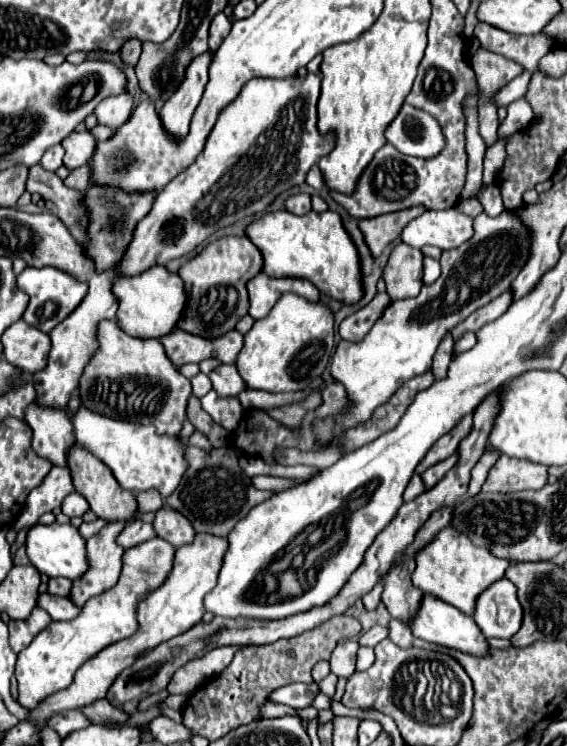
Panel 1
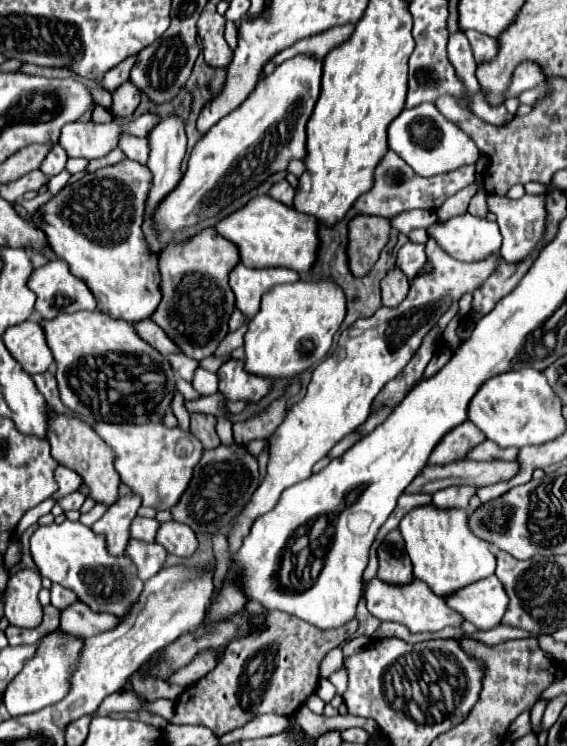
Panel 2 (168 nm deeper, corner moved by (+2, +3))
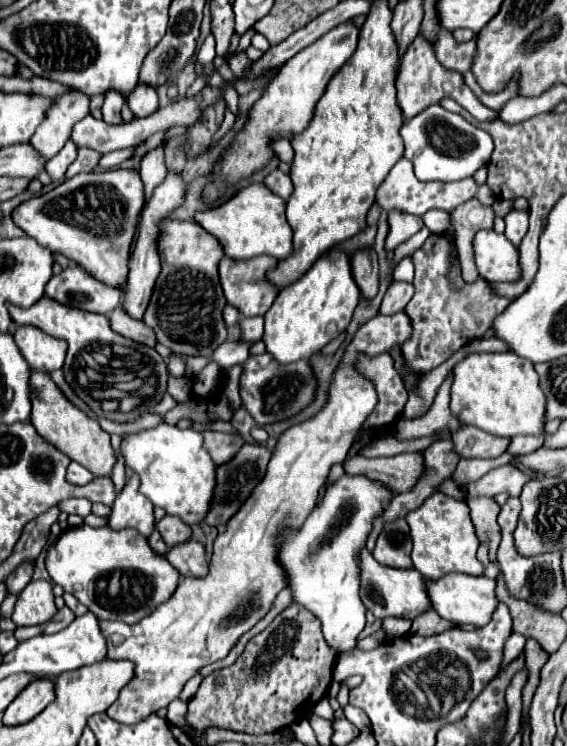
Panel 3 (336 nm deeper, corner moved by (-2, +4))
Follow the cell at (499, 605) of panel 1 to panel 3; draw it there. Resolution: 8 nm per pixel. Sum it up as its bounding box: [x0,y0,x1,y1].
[427,574,499,626]

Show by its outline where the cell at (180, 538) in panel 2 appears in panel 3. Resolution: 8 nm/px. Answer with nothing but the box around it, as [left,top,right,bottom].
[167,540,207,576]

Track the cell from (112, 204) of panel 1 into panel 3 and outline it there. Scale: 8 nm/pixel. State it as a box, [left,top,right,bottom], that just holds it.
[13,168,145,288]

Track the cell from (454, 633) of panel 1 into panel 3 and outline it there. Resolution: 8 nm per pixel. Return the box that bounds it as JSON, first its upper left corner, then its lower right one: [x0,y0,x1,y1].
[361,550,429,620]

